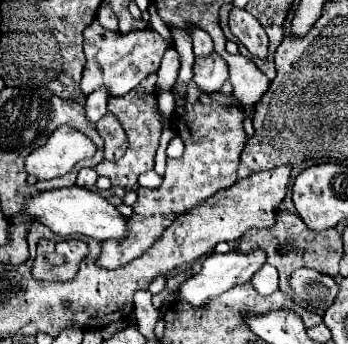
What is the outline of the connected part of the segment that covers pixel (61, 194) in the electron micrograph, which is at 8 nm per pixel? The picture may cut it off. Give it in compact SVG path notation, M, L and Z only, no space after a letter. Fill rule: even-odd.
M70 186L70 188L60 188L60 190L48 190L40 192L38 196L26 200L26 210L30 218L40 220L44 226L58 234L84 234L94 240L122 240L130 236L128 228L128 218L116 210L114 204L108 202L100 192L90 190L90 188L80 188L80 186Z

